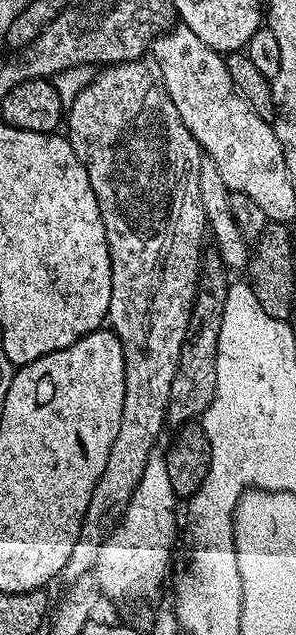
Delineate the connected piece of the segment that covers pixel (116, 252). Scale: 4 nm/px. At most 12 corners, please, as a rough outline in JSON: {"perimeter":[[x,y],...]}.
{"perimeter":[[153,57],[69,103],[112,260],[124,412],[60,575],[91,573],[167,429],[208,234]]}

